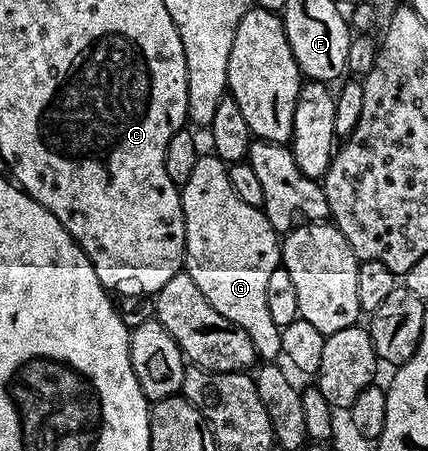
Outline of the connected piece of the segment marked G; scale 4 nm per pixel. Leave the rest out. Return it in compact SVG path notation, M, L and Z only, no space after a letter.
M201 154L189 182L181 186L187 243L185 271L217 314L249 334L256 357L271 362L281 353L281 330L269 318L265 293L273 270L281 266L281 236L273 230L262 208L248 206L233 191L227 170L228 165L218 156Z

